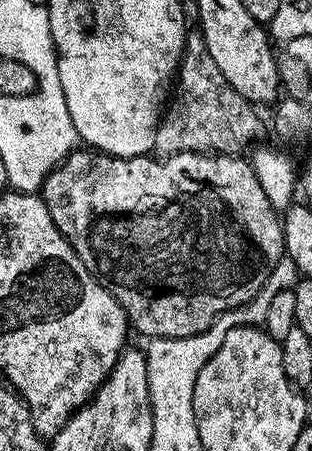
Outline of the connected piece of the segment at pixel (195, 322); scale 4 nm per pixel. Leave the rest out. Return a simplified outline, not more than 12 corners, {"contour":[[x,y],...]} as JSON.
{"contour":[[76,148],[43,202],[144,339],[257,296],[246,157]]}

